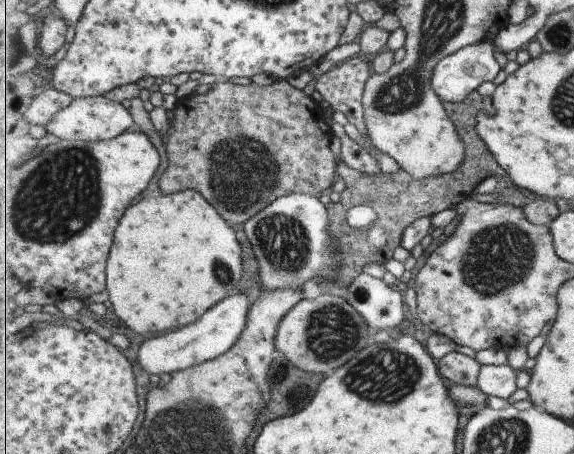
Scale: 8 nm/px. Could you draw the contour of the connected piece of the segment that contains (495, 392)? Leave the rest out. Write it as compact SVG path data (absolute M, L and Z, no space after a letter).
M482 366L478 388L488 397L500 397L507 401L517 392L517 371L511 366Z

